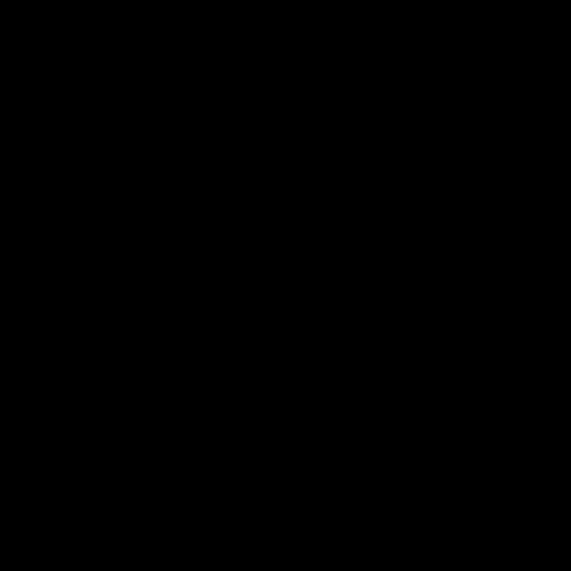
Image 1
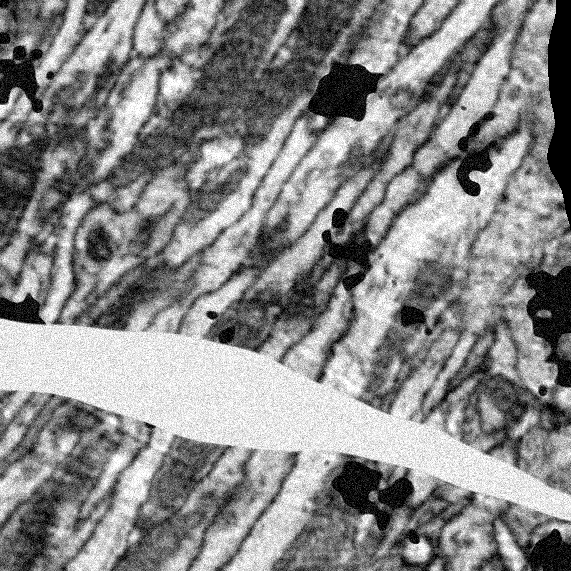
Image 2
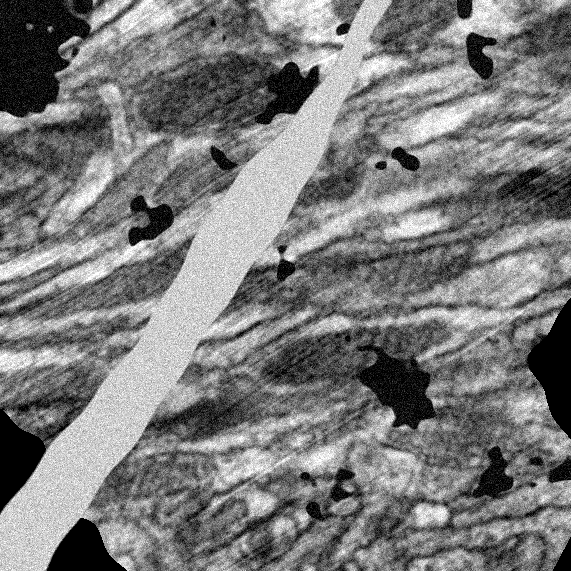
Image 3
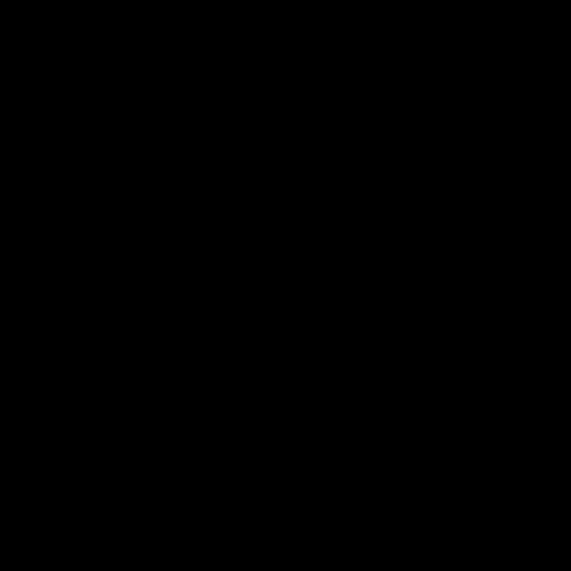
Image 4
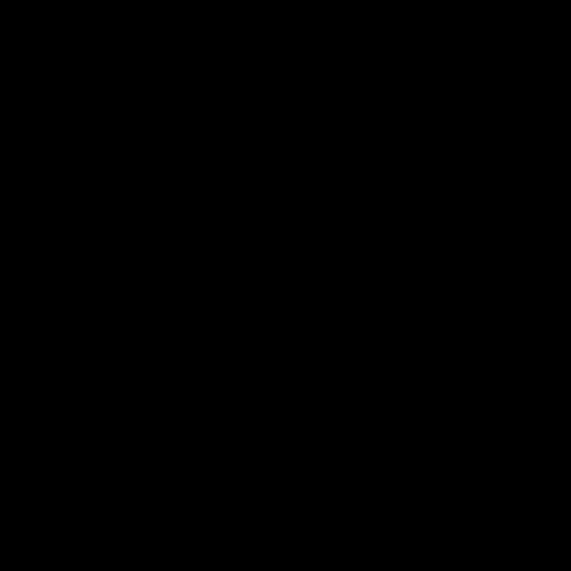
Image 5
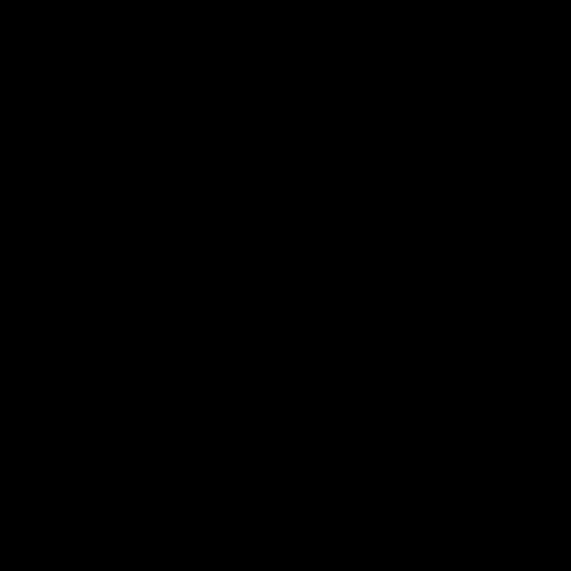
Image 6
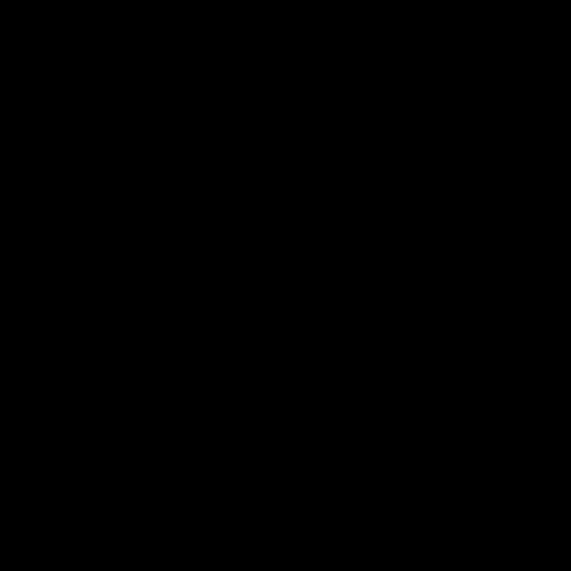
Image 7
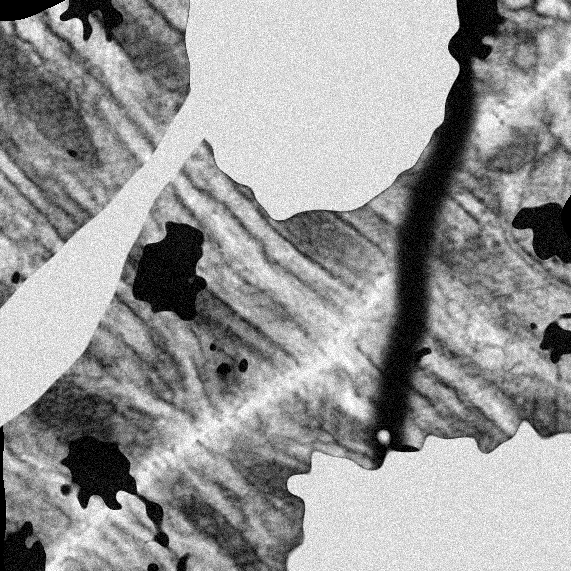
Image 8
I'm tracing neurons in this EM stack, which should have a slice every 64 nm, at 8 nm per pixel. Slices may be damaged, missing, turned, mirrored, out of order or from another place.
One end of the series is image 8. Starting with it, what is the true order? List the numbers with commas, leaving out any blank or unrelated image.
8, 2, 3

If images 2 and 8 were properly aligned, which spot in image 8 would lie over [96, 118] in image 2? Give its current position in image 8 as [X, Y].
[226, 522]

